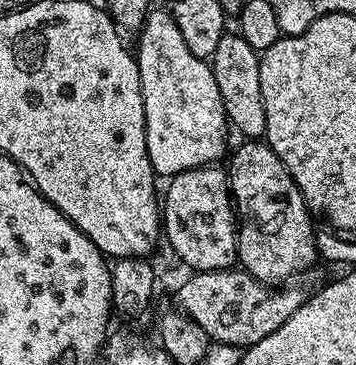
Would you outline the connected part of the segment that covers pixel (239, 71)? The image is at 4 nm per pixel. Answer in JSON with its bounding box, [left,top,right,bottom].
[210,32,266,140]

